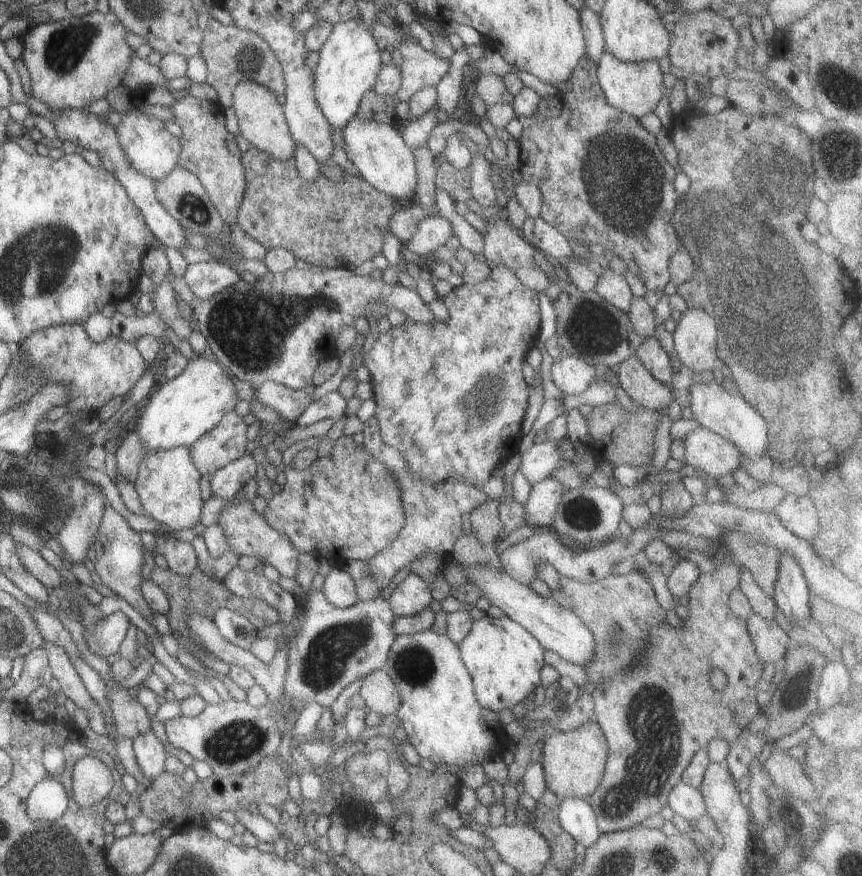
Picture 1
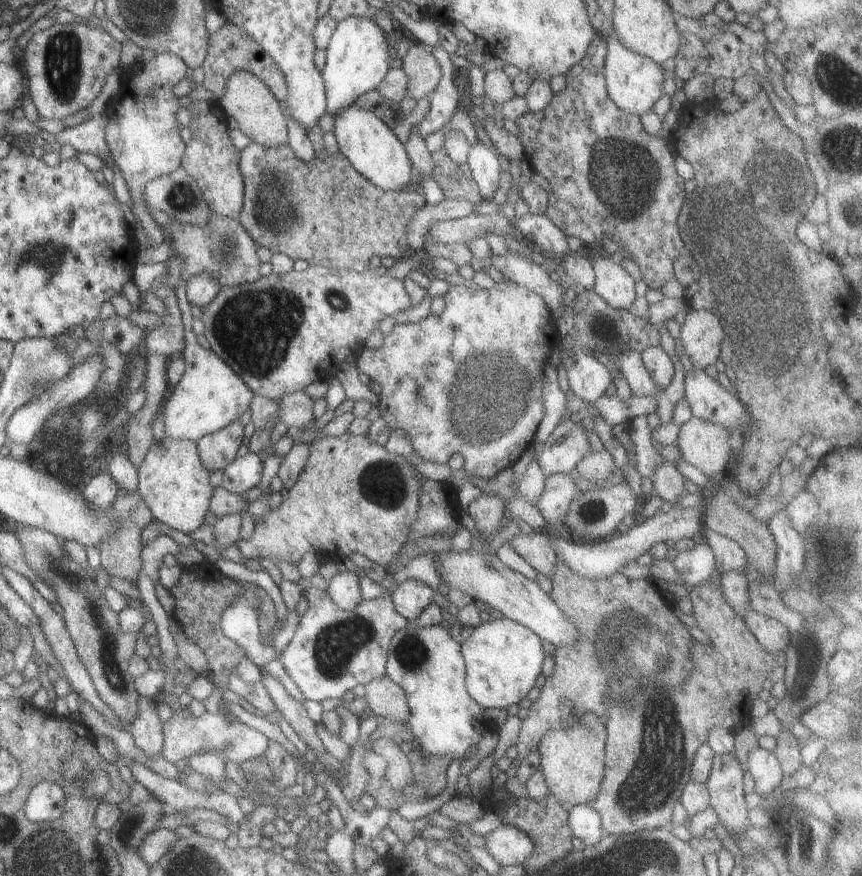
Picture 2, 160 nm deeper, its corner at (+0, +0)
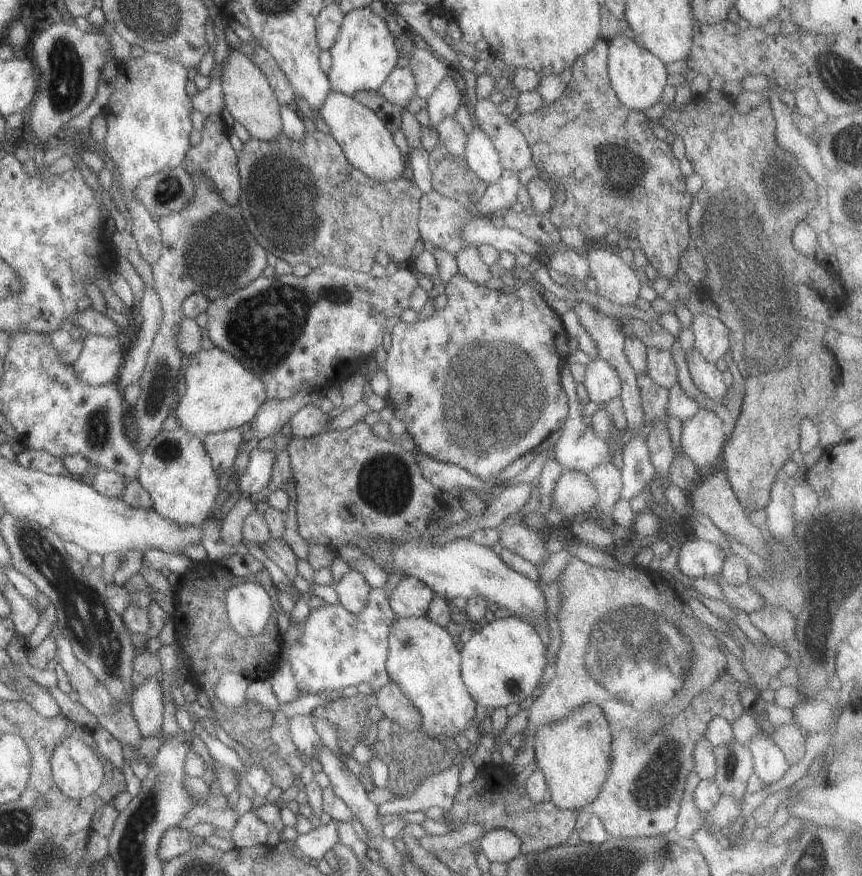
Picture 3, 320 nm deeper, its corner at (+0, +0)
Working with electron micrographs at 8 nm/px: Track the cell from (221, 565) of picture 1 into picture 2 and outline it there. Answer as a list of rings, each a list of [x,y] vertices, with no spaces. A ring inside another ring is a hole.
[[[345,432],[336,437],[319,437],[307,445],[309,454],[293,486],[288,488],[287,498],[254,524],[253,533],[247,540],[236,540],[242,558],[269,557],[273,561],[295,565],[303,554],[323,550],[323,546],[329,548],[331,542],[335,554],[341,559],[359,553],[371,562],[387,567],[406,542],[409,525],[416,516],[420,487],[417,472],[402,456],[391,454],[365,435]]]

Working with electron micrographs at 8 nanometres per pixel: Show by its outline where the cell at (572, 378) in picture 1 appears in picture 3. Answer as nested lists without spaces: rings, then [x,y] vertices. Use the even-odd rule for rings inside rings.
[[[594,358],[585,365],[582,384],[589,400],[598,406],[620,393],[617,373],[603,359]]]

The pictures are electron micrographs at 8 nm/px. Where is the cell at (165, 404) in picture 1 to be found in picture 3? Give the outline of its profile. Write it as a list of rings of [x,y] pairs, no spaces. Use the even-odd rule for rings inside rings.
[[[217,347],[199,349],[184,359],[184,387],[172,415],[185,432],[196,436],[239,428],[249,422],[265,402],[265,385],[233,356]]]

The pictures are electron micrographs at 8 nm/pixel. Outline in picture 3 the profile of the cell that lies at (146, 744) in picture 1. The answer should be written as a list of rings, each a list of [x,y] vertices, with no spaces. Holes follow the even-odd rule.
[[[155,675],[144,677],[128,696],[130,711],[142,738],[159,736],[162,723],[162,690]]]

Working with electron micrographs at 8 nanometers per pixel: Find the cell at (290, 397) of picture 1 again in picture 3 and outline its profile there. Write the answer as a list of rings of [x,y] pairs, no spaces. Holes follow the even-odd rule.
[[[307,403],[293,412],[293,416],[288,420],[288,423],[293,436],[302,439],[323,433],[330,420],[315,403]]]

